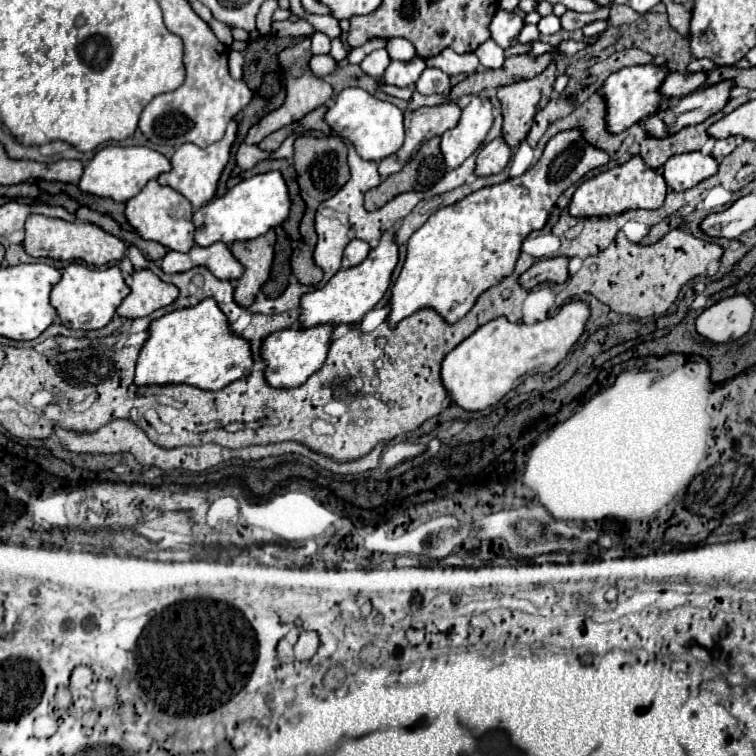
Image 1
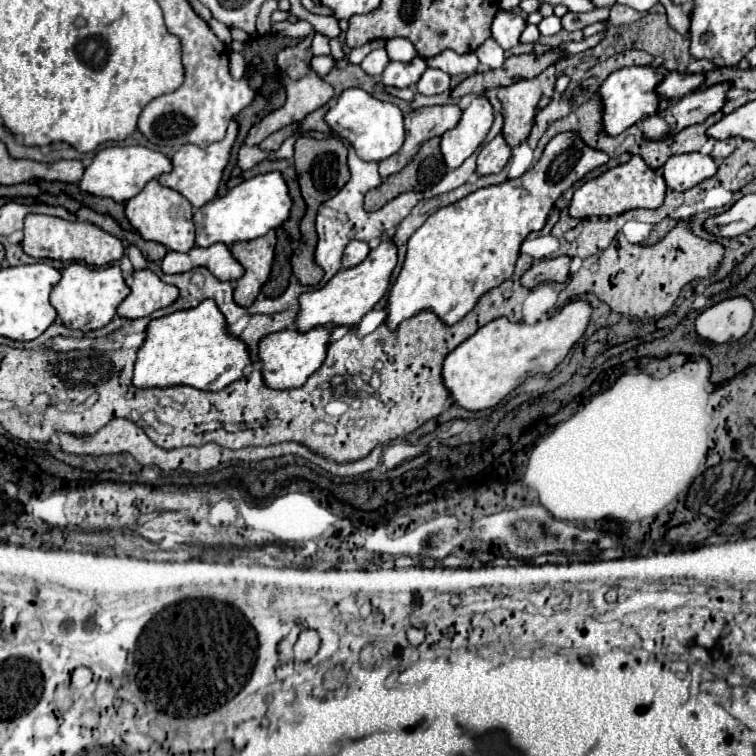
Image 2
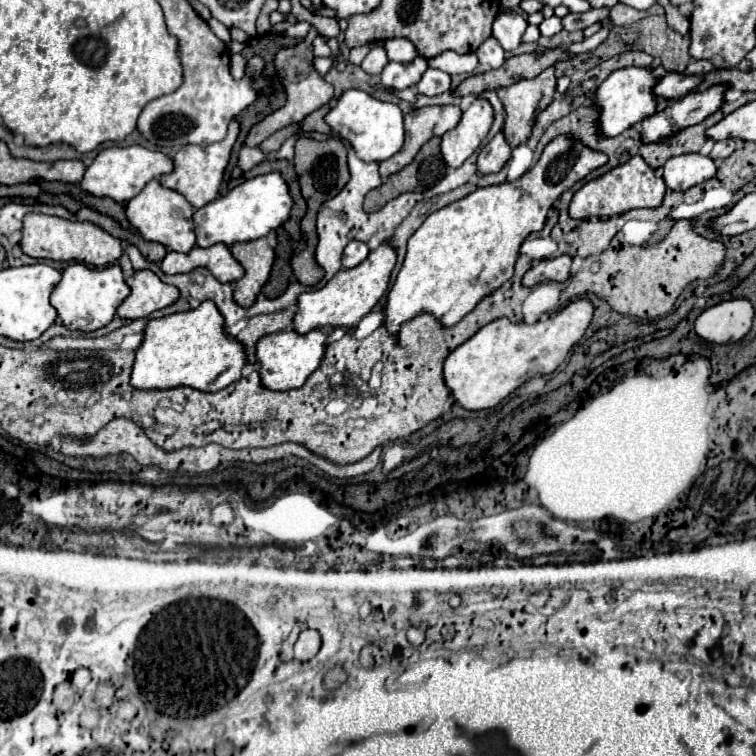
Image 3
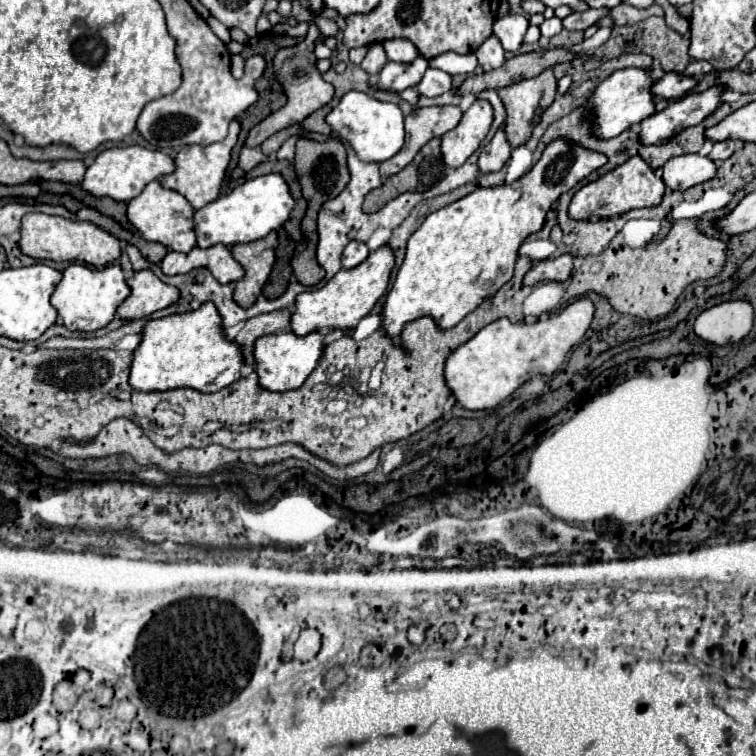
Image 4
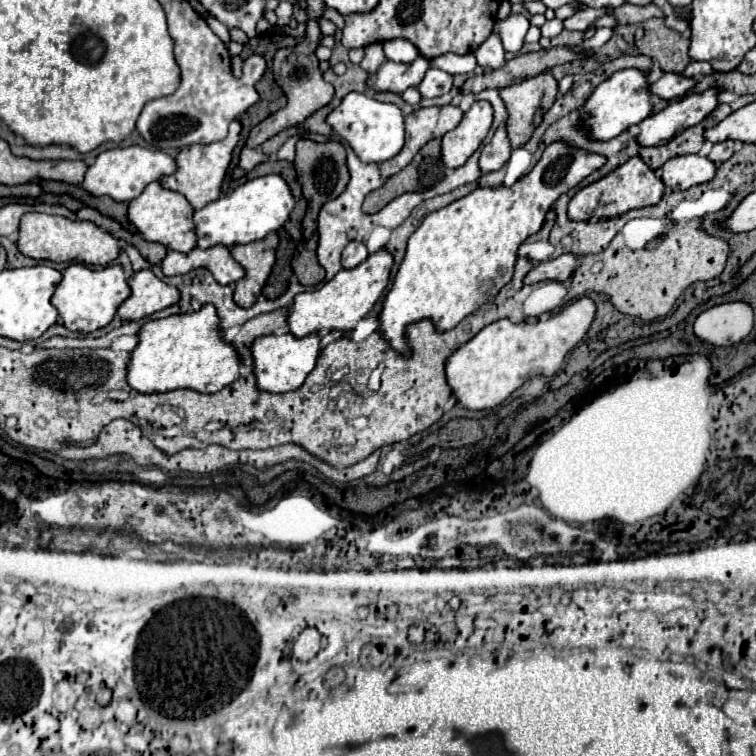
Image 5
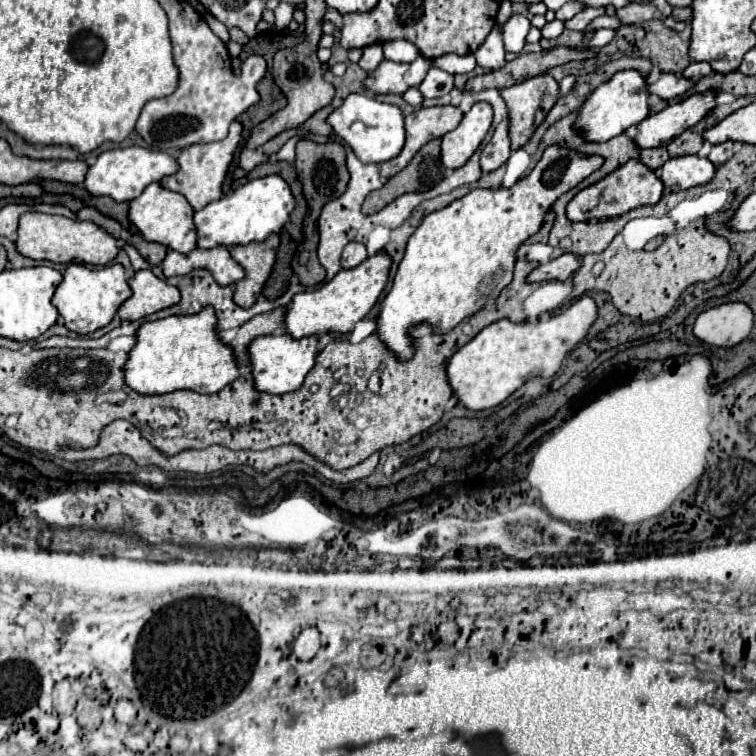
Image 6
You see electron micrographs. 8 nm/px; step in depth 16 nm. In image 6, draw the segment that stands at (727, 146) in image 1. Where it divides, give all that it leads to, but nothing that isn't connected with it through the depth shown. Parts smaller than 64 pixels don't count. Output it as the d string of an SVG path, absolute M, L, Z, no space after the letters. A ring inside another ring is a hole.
M724 142L724 144L716 144L712 146L712 152L708 156L708 160L714 164L714 166L720 166L724 162L728 162L734 154L734 142Z

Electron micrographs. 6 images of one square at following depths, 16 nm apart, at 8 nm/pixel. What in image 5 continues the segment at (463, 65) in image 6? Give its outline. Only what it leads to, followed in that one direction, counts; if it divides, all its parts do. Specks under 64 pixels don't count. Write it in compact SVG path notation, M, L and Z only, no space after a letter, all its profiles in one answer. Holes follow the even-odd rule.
M444 54L444 56L438 56L434 60L430 60L430 64L434 68L440 68L448 74L468 74L468 72L474 72L476 70L476 58L474 54L464 54L464 56L458 56L458 54Z

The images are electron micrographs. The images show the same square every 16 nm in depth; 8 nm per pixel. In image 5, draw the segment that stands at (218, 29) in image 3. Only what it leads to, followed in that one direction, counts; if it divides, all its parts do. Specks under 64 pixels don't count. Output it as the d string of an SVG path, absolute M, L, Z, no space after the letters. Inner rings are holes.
M206 16L206 22L208 22L208 26L212 28L212 32L224 42L224 44L228 44L230 42L230 34L228 34L228 28L222 24L222 22L218 22L214 16Z

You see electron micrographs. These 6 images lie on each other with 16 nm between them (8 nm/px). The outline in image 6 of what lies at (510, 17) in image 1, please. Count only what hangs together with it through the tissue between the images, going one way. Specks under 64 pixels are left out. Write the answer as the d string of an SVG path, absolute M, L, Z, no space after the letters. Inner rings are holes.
M514 14L506 24L502 24L502 36L508 52L520 54L526 44L526 34L530 30L530 20L522 14Z

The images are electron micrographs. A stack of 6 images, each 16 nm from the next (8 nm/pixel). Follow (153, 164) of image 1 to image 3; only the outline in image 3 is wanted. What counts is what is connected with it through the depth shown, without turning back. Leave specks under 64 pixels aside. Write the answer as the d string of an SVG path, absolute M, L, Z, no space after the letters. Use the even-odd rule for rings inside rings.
M114 146L114 148L102 150L94 158L94 162L86 168L80 188L90 192L92 196L110 196L116 202L128 202L134 196L138 196L150 180L156 180L162 174L168 174L172 170L174 170L172 158L158 150L148 150L144 146L126 146L126 148Z

